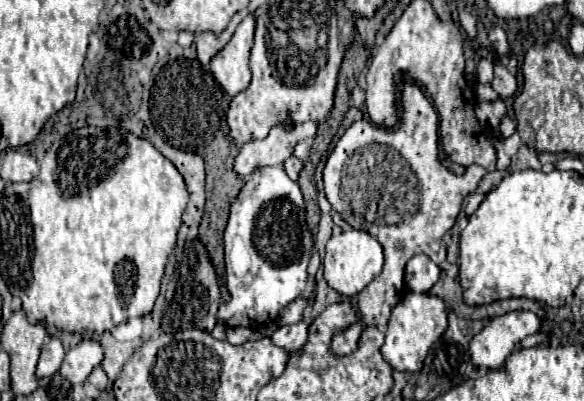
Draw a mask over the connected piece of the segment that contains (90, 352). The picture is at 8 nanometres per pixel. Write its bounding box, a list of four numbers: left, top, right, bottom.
[60,339,102,385]

